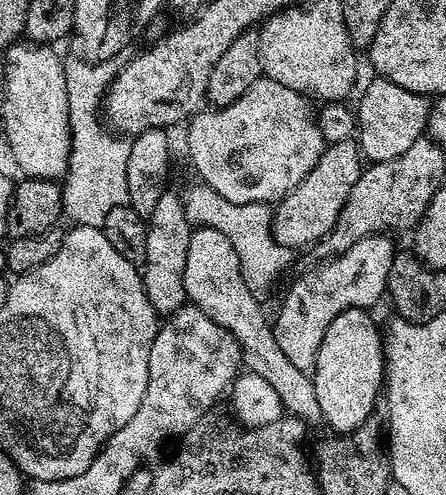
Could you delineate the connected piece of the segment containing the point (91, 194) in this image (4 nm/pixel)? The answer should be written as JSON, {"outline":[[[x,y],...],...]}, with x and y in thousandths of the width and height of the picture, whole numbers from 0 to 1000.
{"outline":[[[278,91],[262,101],[256,115],[226,127],[211,127],[186,115],[143,119],[152,242],[161,261],[152,349],[139,364],[143,434],[161,440],[159,448],[173,459],[231,461],[247,422],[265,422],[287,408],[289,291],[238,263],[229,246],[229,214],[256,156],[265,156],[265,147],[294,123],[298,109],[298,97]]]}

